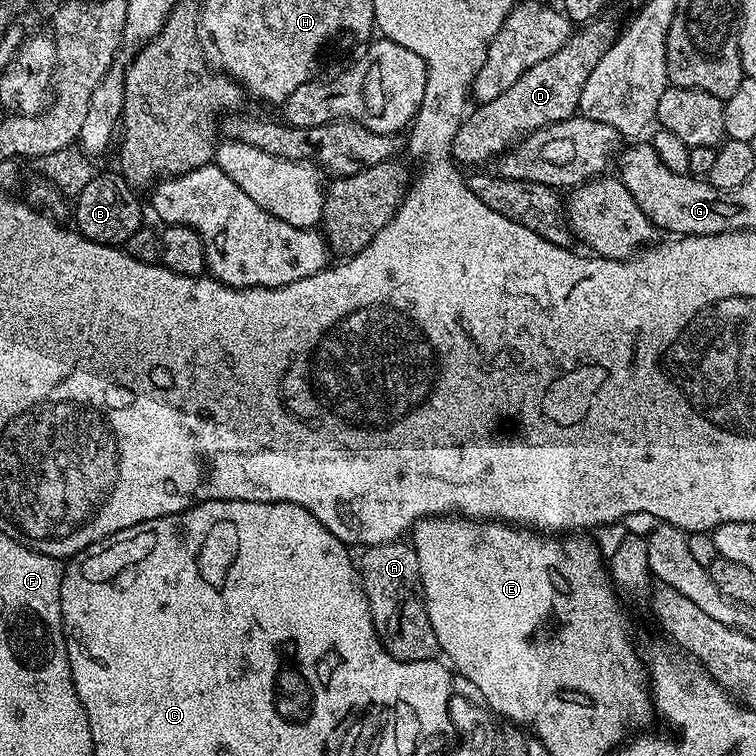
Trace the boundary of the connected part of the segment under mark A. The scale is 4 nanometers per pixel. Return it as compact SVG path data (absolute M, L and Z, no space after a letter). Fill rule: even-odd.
M403 539L391 540L385 544L370 544L358 556L360 581L364 583L364 593L370 606L370 614L374 622L374 630L382 642L382 646L394 658L406 662L437 659L440 647L438 638L434 634L434 626L430 626L430 618L426 614L424 605L424 591L420 585L420 571L418 570L418 554L411 543Z

